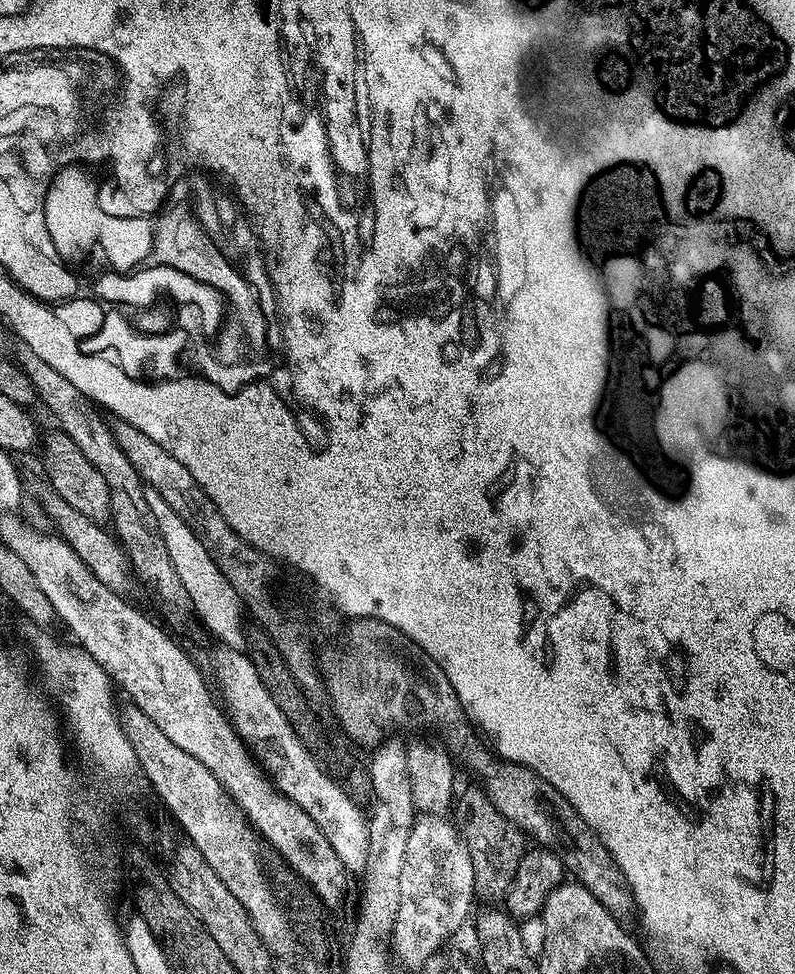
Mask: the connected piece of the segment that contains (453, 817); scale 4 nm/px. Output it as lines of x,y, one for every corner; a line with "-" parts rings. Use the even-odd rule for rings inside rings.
475,787
468,788
461,796
459,793
455,797
450,809
450,820
464,845
469,847
477,885
485,884
492,891
493,898
500,902
503,901
512,876
519,866
519,860
526,850
526,838
494,807
487,793
481,787

